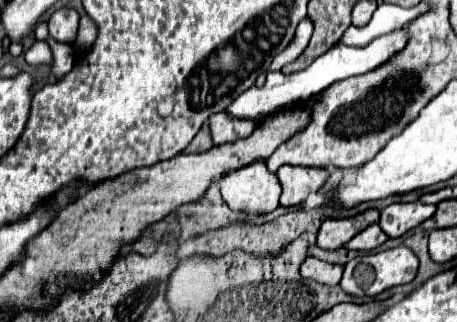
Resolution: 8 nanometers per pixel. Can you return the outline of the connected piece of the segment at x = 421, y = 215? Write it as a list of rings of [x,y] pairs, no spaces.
[[[420,201],[412,203],[392,203],[380,213],[378,225],[388,237],[400,237],[408,229],[418,227],[422,221],[432,217],[436,211],[436,205],[426,205]]]

